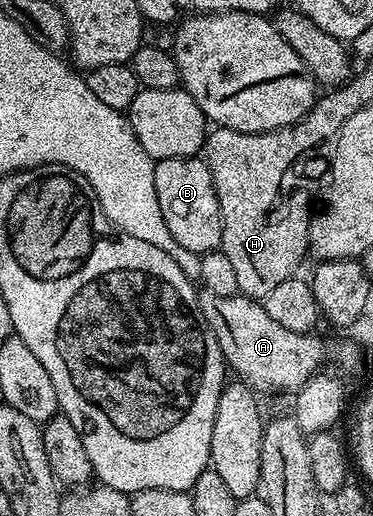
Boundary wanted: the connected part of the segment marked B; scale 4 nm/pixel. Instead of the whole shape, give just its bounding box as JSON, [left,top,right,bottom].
[154,156,222,254]

